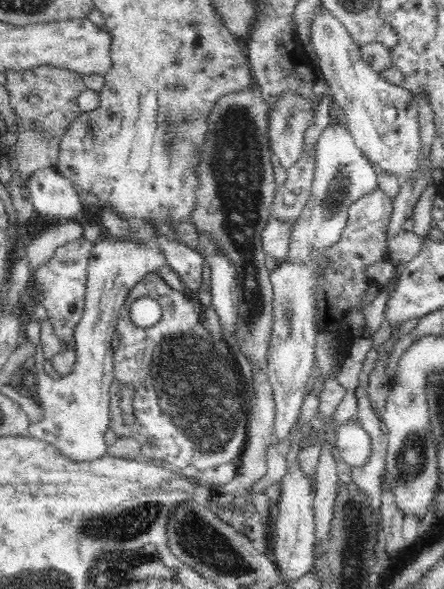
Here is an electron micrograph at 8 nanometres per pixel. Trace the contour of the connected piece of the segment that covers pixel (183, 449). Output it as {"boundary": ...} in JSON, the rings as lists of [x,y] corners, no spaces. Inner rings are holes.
{"boundary":[[[157,272],[148,273],[134,285],[121,308],[116,323],[116,332],[121,341],[112,356],[114,379],[110,388],[110,420],[112,430],[118,437],[132,437],[141,442],[140,458],[145,461],[154,461],[174,469],[191,466],[203,471],[240,459],[244,449],[252,392],[233,350],[225,342],[216,342],[216,334],[201,326],[202,312],[203,305],[196,297],[186,290],[172,289]],[[141,297],[152,297],[161,304],[161,319],[151,327],[137,327],[129,315],[131,304]],[[126,384],[135,387],[134,425],[124,424],[119,407],[120,390]]]}

